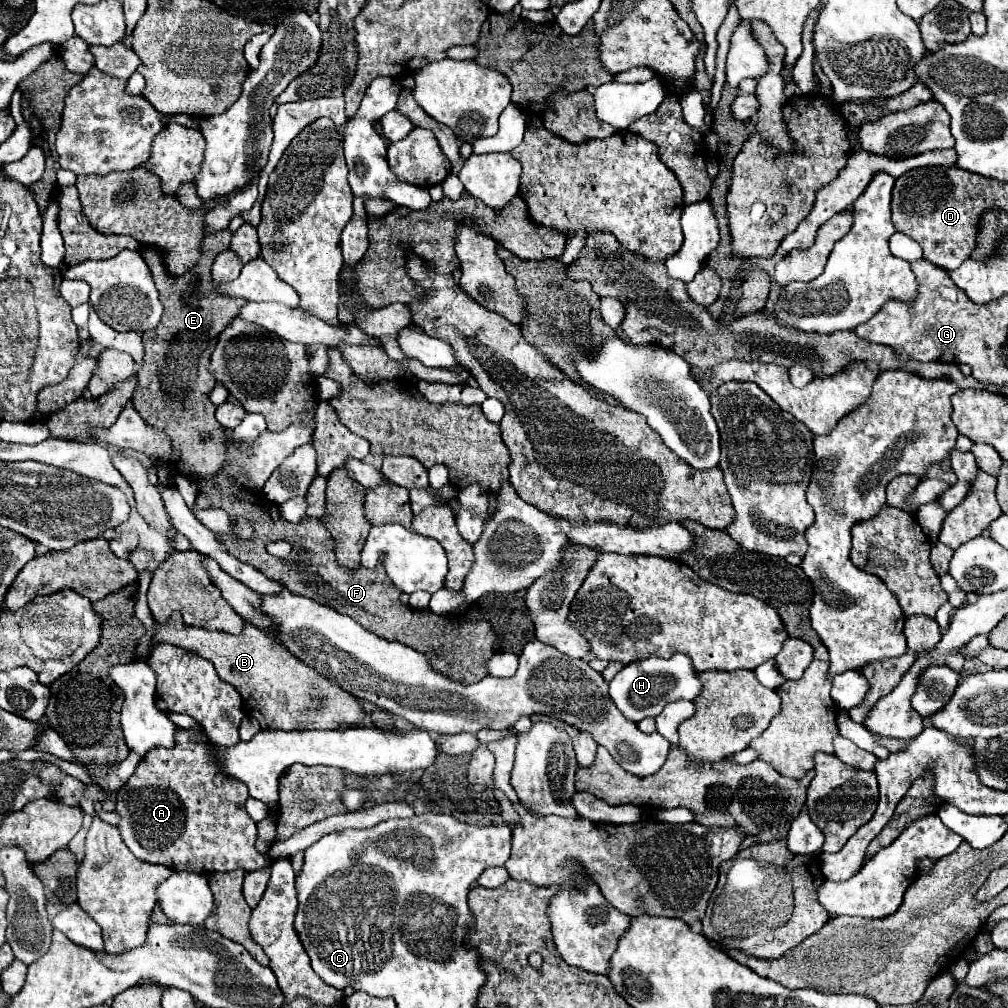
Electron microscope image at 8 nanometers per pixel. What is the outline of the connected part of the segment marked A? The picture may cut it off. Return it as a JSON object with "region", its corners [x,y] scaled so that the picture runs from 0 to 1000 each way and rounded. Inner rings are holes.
{"region":[[[180,724],[172,744],[156,742],[144,748],[128,776],[116,786],[114,806],[120,810],[118,825],[128,843],[142,855],[162,857],[176,865],[195,867],[229,865],[235,861],[249,865],[269,859],[269,853],[253,843],[255,817],[243,804],[243,794],[247,792],[243,778],[223,772],[223,768],[219,768],[219,760],[215,760],[215,750],[209,744],[211,738],[205,736],[201,726]]]}

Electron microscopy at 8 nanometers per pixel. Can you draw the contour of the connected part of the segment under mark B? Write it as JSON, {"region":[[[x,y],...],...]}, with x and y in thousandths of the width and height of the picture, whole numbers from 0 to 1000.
{"region":[[[172,609],[166,619],[154,619],[154,627],[158,637],[168,637],[178,643],[191,645],[199,653],[205,653],[213,661],[217,673],[233,681],[243,696],[245,708],[251,710],[261,724],[334,724],[340,718],[346,722],[370,720],[358,694],[328,679],[314,665],[309,665],[281,639],[251,619],[243,619],[241,627],[231,631],[225,627],[209,627],[203,623],[184,621],[180,609]]]}

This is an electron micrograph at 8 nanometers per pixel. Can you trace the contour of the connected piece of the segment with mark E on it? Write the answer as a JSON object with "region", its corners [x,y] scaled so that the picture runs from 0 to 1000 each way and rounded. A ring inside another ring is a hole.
{"region":[[[221,228],[201,236],[195,264],[178,276],[166,272],[162,256],[154,246],[140,246],[140,254],[150,266],[164,308],[160,321],[142,331],[144,359],[136,369],[138,385],[134,387],[130,399],[132,403],[136,401],[136,409],[146,423],[162,427],[162,431],[166,431],[172,438],[172,452],[168,454],[168,460],[172,460],[170,470],[213,470],[223,458],[221,425],[213,417],[213,403],[207,399],[207,389],[215,381],[215,377],[207,371],[207,355],[215,343],[217,331],[239,310],[243,298],[223,296],[211,288],[209,262],[217,250],[227,246],[229,234],[231,232],[227,228]],[[199,429],[209,429],[209,435],[201,437]]]}

